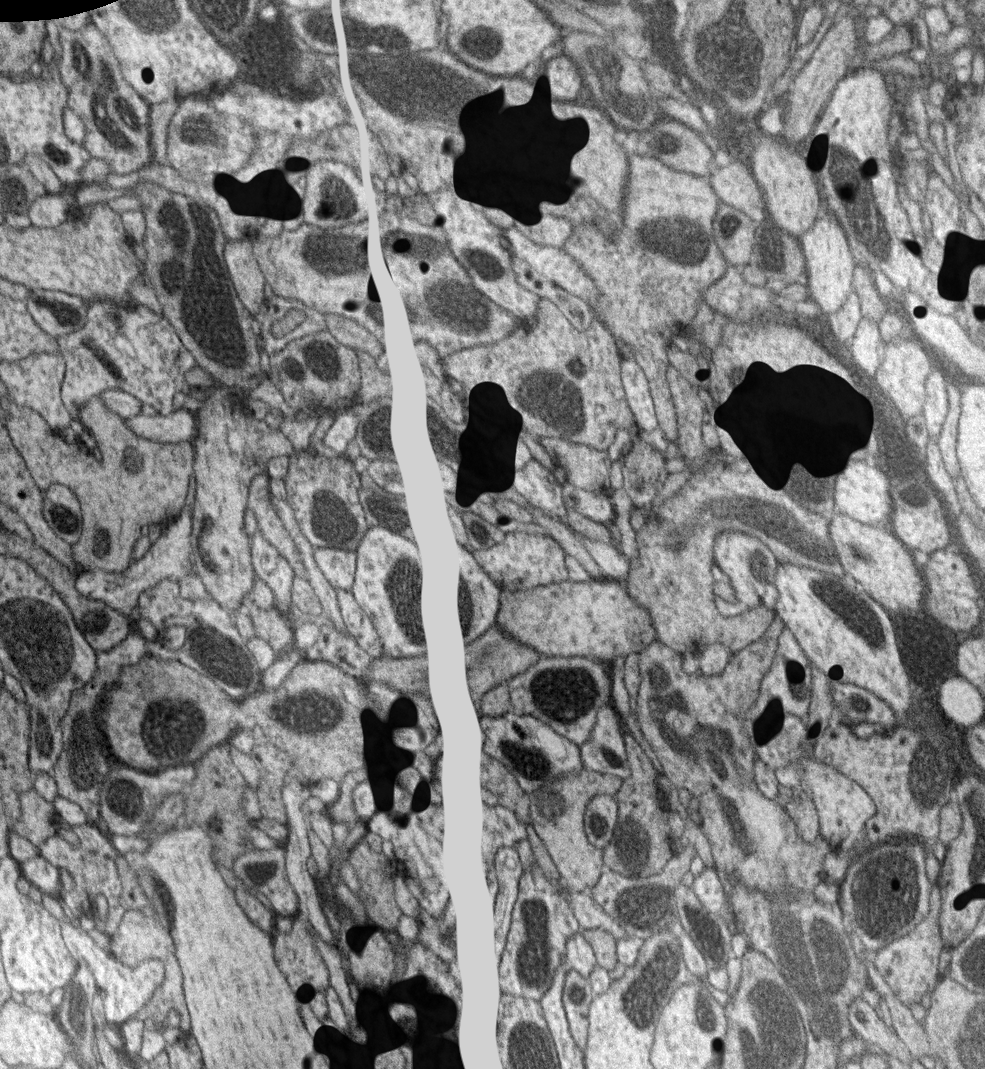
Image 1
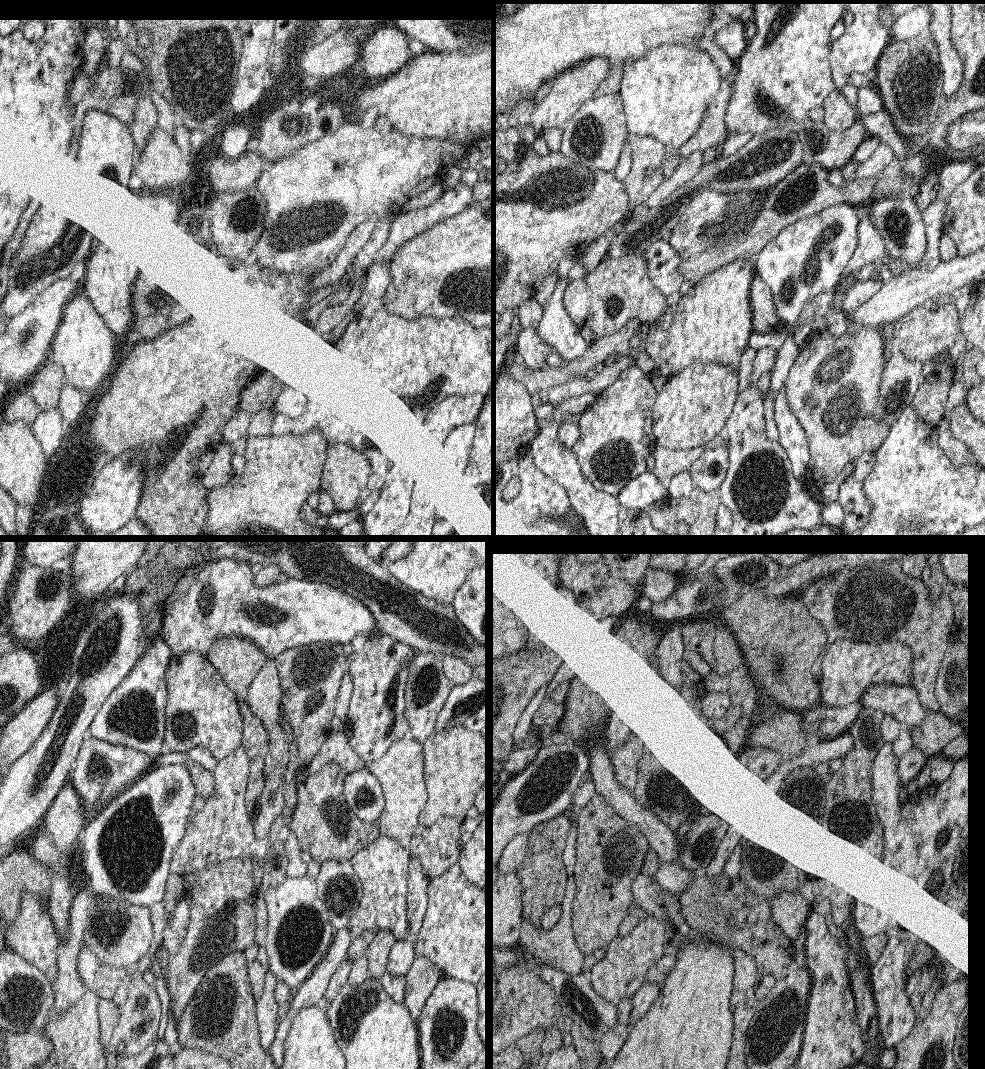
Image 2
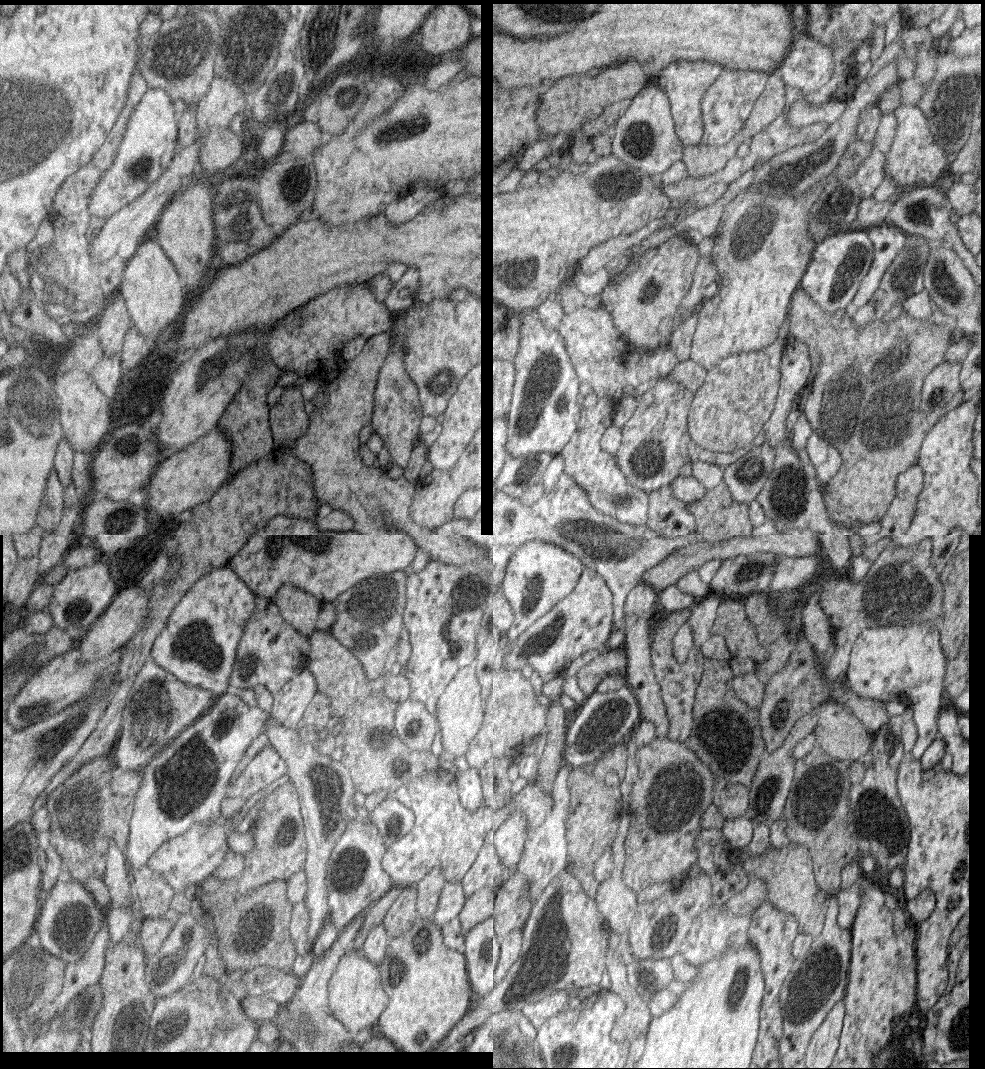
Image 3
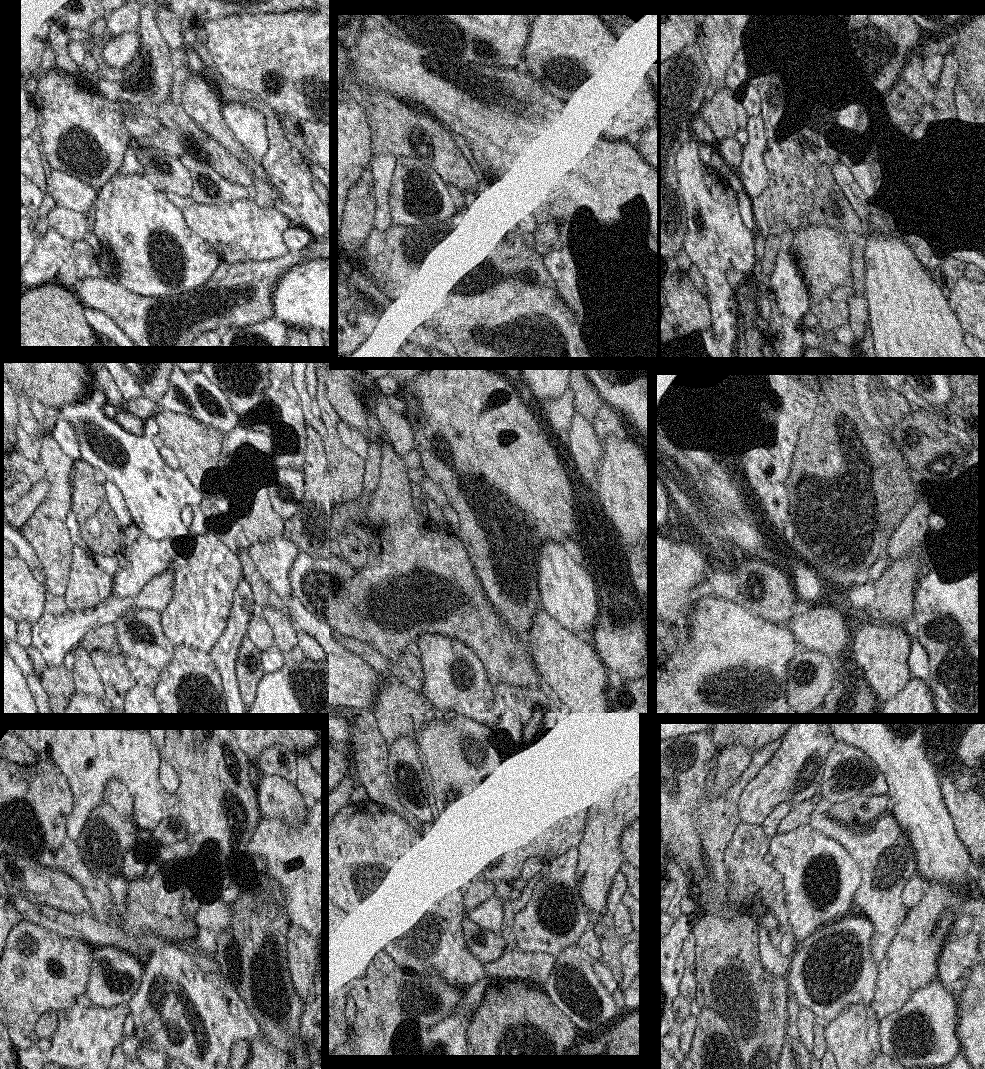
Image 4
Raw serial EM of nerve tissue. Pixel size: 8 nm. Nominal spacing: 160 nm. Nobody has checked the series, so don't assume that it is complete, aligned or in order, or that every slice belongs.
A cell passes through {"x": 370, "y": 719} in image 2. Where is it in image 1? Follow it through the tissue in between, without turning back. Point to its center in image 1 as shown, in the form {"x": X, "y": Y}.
{"x": 605, "y": 752}

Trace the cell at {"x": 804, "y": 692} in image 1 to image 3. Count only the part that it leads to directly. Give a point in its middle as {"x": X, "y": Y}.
{"x": 270, "y": 652}

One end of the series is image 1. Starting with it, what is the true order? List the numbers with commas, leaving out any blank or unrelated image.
1, 4, 2, 3

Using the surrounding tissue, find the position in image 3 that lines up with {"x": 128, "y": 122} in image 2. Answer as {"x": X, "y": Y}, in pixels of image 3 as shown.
{"x": 166, "y": 88}

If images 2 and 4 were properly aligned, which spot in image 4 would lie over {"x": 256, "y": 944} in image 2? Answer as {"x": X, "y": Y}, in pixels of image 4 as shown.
{"x": 684, "y": 999}

